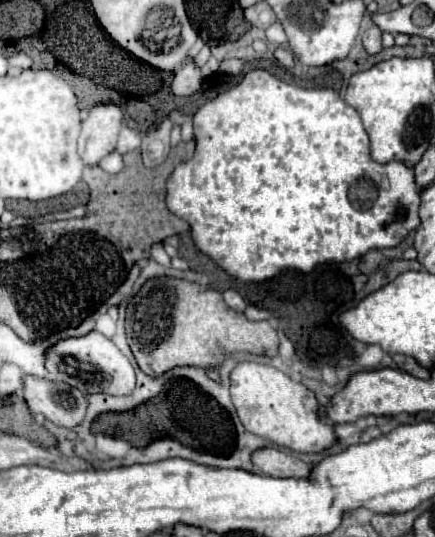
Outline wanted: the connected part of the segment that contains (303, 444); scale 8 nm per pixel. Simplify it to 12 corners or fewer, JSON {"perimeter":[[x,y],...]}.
{"perimeter":[[238,363],[232,403],[250,433],[296,453],[338,441],[316,395]]}

